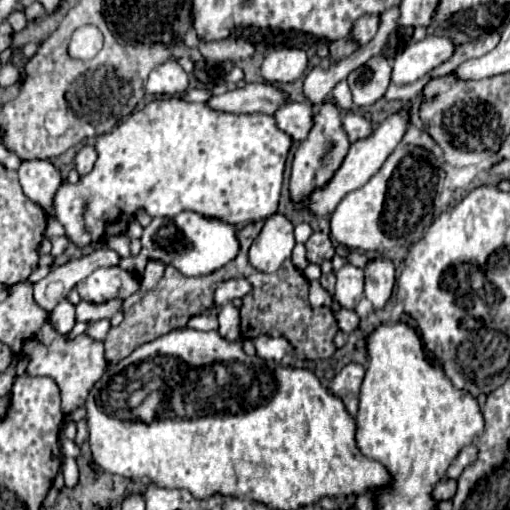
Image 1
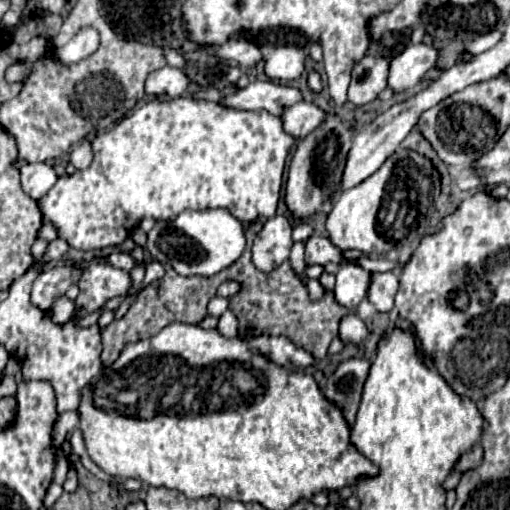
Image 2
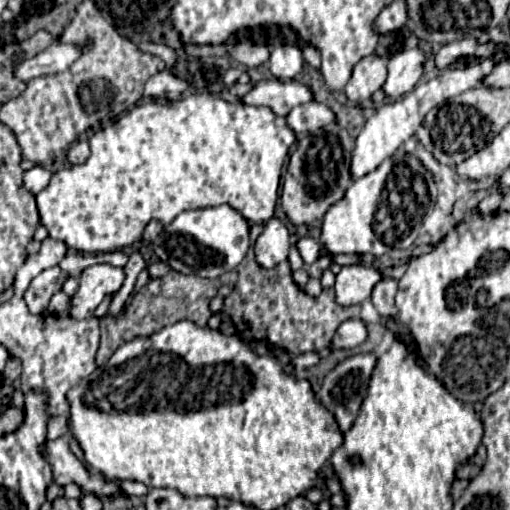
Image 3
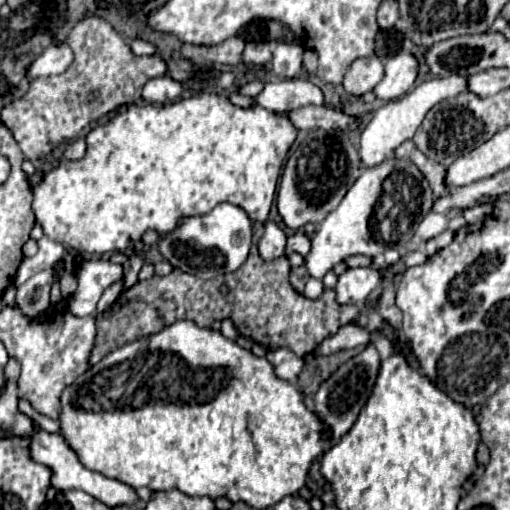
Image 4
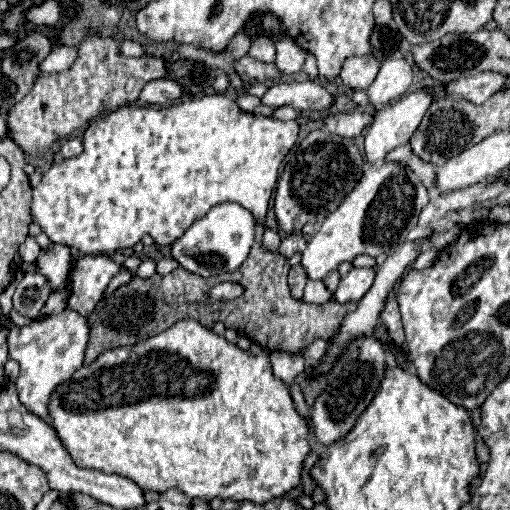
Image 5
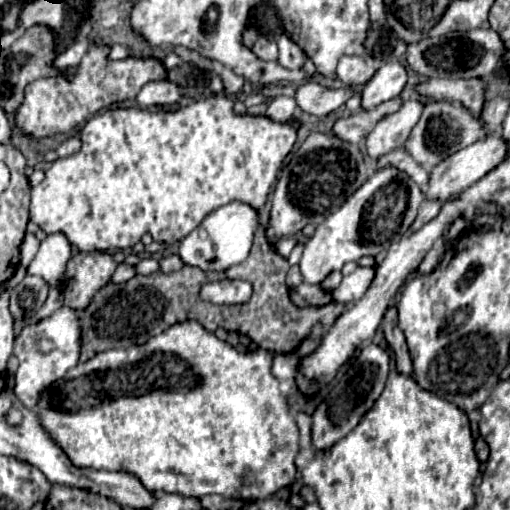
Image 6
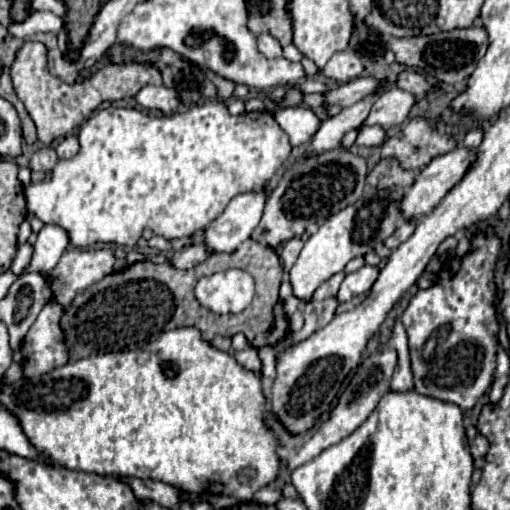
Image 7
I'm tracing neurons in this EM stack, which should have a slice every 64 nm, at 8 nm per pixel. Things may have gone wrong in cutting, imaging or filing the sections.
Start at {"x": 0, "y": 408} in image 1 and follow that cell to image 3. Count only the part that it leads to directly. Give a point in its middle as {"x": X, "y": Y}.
{"x": 9, "y": 420}

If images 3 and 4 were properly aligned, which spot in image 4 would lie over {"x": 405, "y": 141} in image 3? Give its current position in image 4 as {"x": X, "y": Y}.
{"x": 405, "y": 141}

